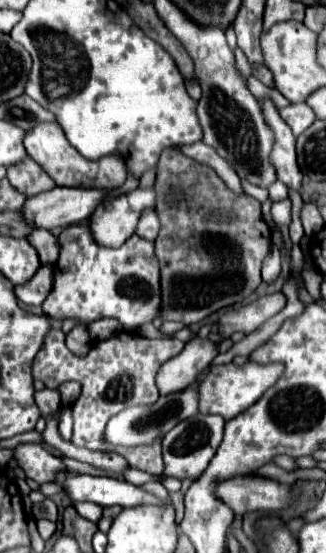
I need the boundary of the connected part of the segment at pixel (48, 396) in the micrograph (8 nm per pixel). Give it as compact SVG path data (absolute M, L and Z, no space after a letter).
M44 388L36 391L34 400L36 405L38 405L38 409L40 409L40 413L42 413L44 417L58 413L58 409L60 409L61 406L60 393L58 393L56 389Z

